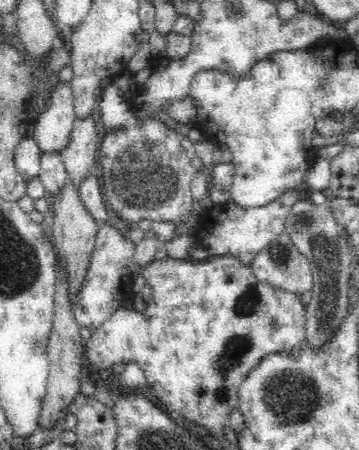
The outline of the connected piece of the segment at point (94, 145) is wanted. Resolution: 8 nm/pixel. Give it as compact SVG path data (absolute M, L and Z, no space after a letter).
M93 117L74 121L71 137L66 148L62 149L61 157L67 170L68 178L78 189L96 166L99 151L99 137Z

